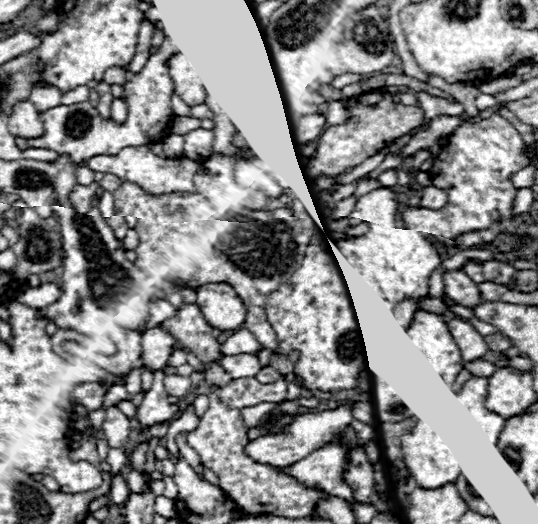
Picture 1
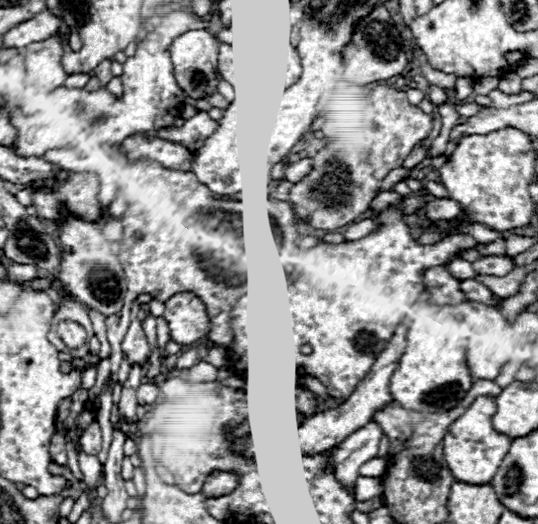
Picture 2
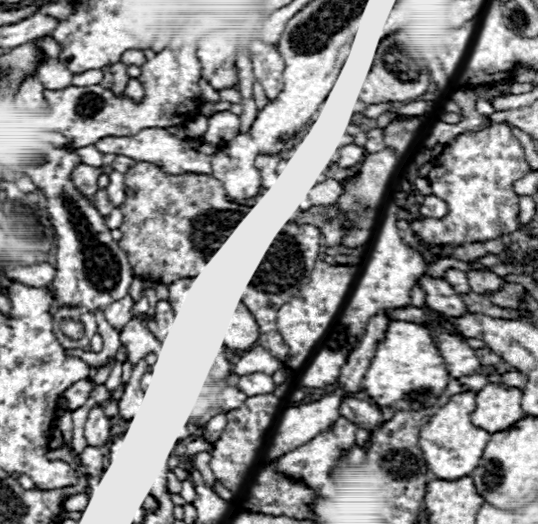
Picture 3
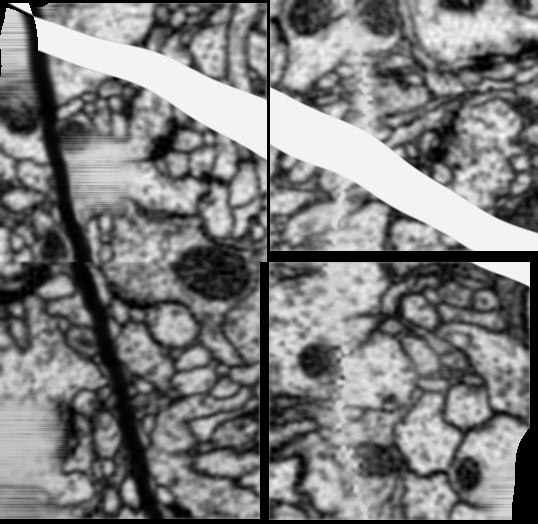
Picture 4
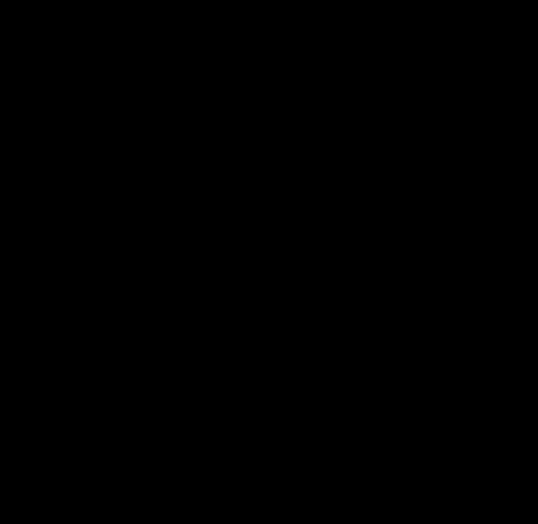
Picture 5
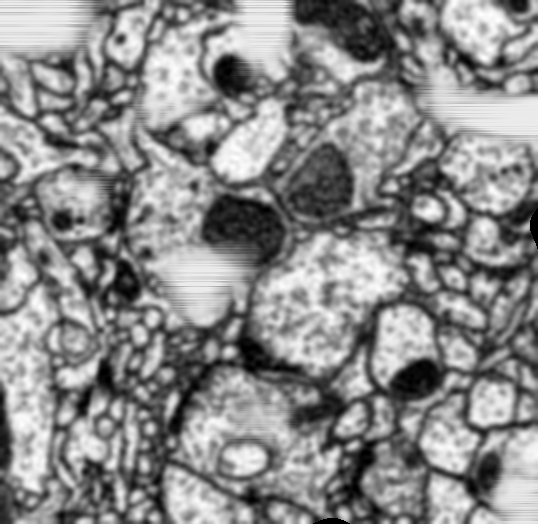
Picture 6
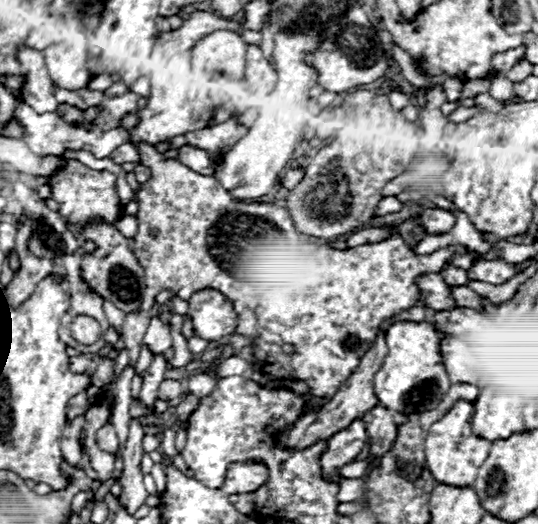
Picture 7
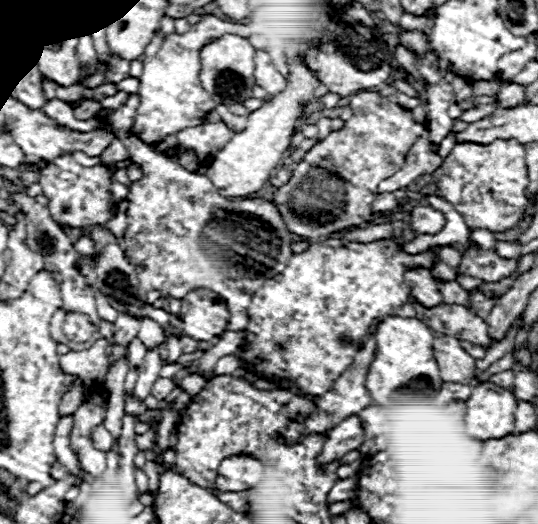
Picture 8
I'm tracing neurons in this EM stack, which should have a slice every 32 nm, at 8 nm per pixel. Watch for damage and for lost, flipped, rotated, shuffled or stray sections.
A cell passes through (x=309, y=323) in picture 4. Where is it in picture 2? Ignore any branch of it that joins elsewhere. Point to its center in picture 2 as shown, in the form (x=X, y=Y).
(x=346, y=305)

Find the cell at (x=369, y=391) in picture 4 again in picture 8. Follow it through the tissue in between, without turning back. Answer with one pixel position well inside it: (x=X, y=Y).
(x=404, y=377)

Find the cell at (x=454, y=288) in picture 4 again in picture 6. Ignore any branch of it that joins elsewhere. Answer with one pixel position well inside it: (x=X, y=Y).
(x=484, y=243)

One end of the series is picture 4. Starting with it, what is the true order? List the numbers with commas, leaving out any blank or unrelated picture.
4, 1, 3, 2, 7, 8, 6

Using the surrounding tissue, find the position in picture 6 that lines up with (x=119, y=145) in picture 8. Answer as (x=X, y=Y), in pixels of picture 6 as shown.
(x=116, y=158)

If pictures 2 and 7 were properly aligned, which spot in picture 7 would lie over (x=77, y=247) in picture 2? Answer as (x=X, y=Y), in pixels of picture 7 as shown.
(x=96, y=242)

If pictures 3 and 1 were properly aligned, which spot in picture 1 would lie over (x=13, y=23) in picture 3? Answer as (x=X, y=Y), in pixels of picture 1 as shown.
(x=1, y=41)

